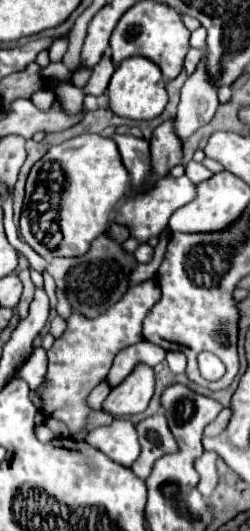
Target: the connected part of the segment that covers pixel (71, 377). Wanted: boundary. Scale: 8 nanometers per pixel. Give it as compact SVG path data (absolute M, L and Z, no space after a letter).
M154 279L142 281L138 285L128 287L128 291L120 297L120 303L114 303L104 315L96 319L84 319L84 315L72 313L68 317L68 327L60 339L54 341L52 349L48 351L48 373L44 383L36 389L36 397L40 399L40 411L44 417L52 417L64 421L70 435L82 435L88 425L90 413L94 409L86 403L90 391L108 375L116 353L124 347L130 347L142 341L142 321L148 311L158 303L160 287Z

